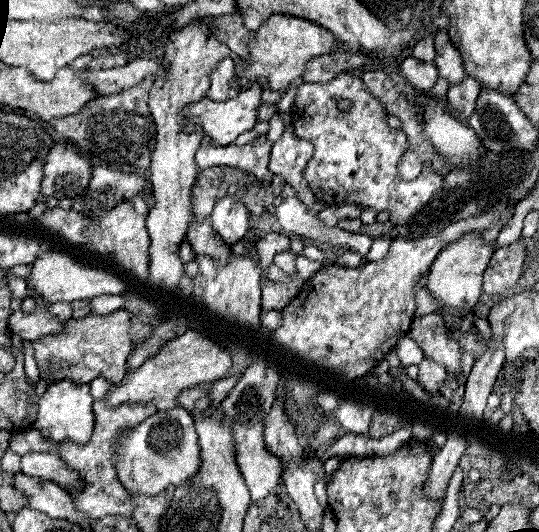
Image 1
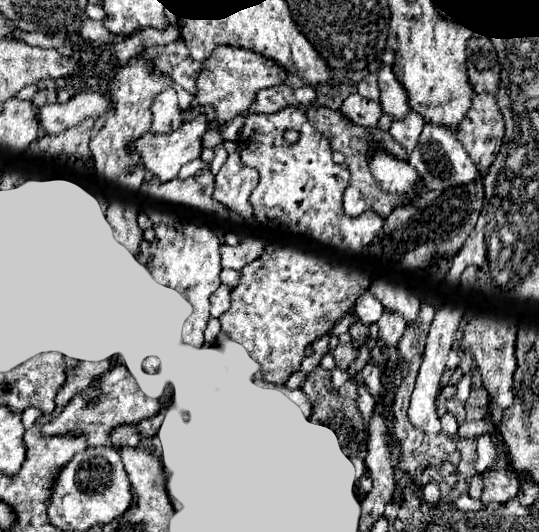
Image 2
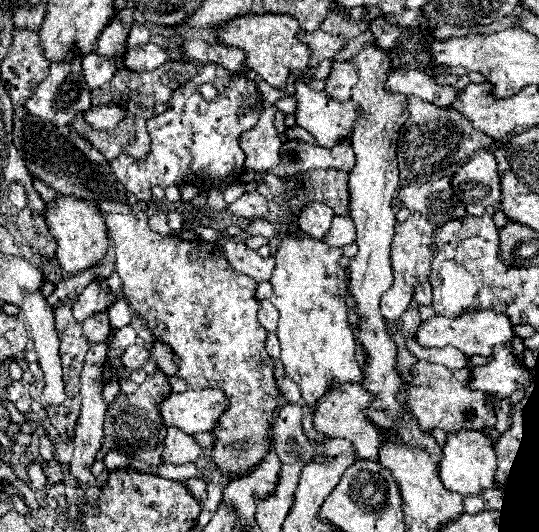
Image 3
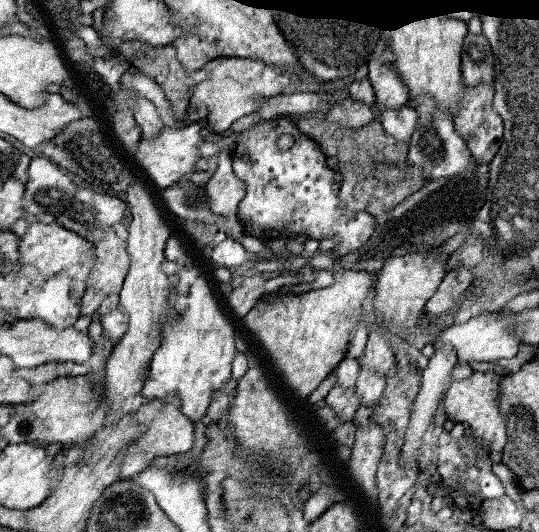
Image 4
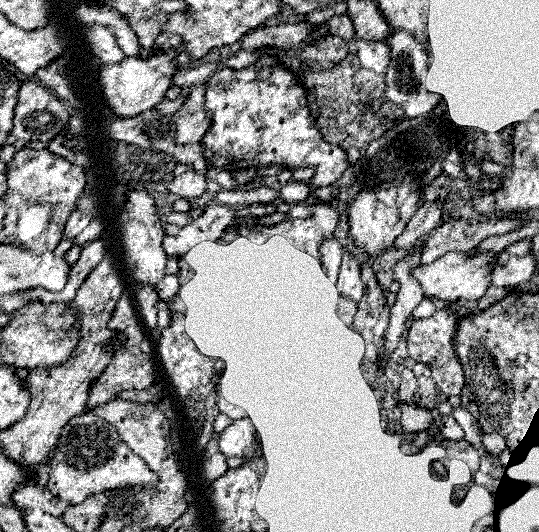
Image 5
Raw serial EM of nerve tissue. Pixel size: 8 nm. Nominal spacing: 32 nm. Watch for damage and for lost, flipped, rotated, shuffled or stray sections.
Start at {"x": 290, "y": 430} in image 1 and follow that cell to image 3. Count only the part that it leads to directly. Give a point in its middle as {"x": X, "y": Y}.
{"x": 243, "y": 493}

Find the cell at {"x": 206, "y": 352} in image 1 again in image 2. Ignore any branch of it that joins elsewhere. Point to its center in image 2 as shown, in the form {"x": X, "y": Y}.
{"x": 121, "y": 397}

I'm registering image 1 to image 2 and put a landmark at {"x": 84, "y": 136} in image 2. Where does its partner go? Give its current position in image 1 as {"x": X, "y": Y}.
{"x": 142, "y": 96}

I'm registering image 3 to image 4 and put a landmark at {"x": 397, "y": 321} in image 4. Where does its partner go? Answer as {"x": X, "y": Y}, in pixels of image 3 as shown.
{"x": 80, "y": 261}

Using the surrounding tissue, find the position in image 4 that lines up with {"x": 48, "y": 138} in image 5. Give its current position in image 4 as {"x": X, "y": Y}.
{"x": 60, "y": 214}

